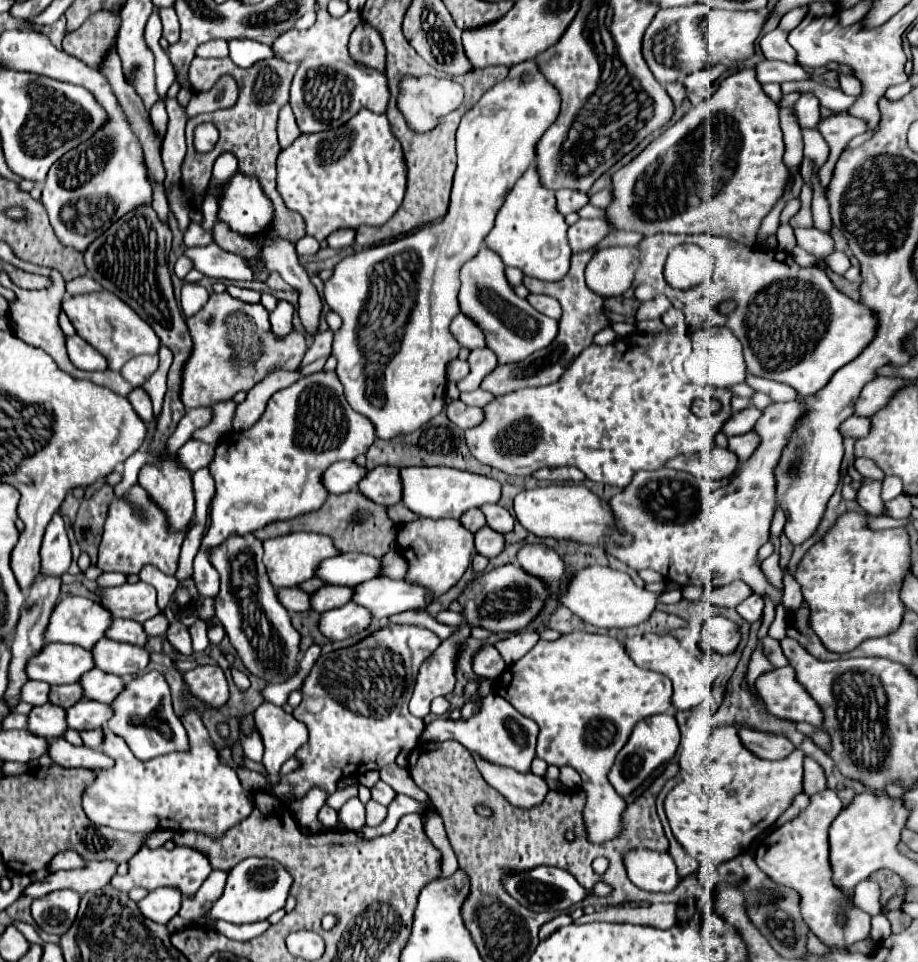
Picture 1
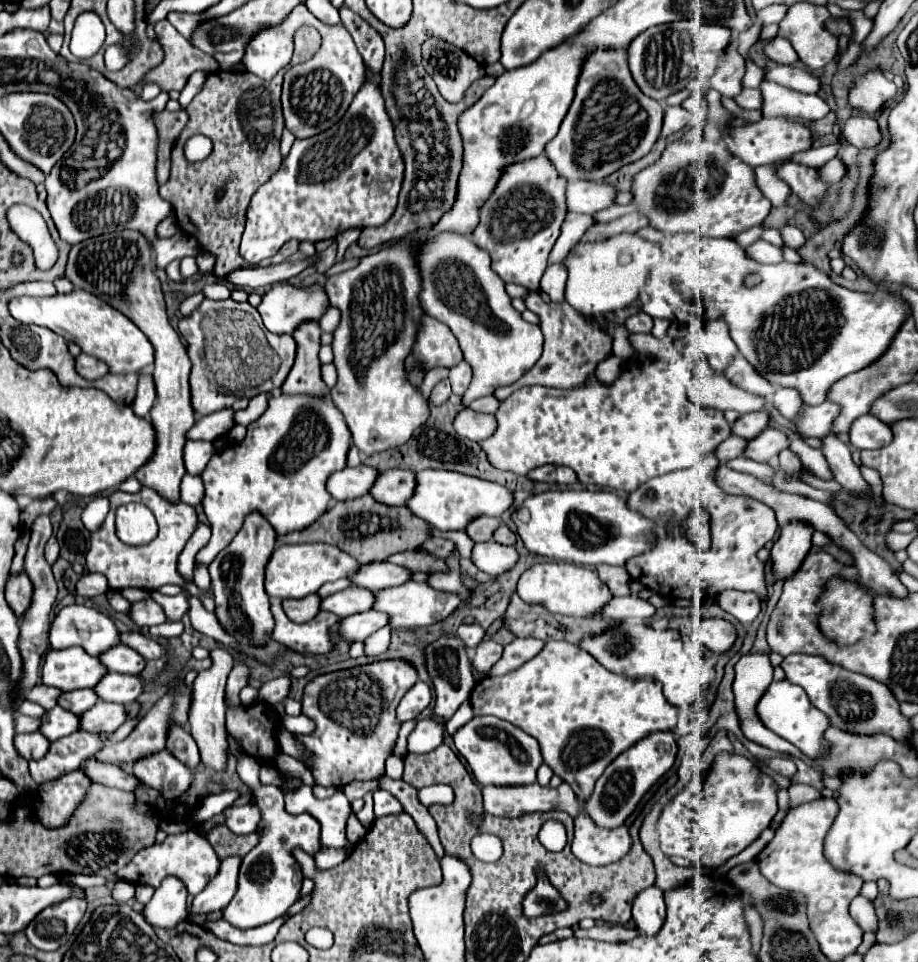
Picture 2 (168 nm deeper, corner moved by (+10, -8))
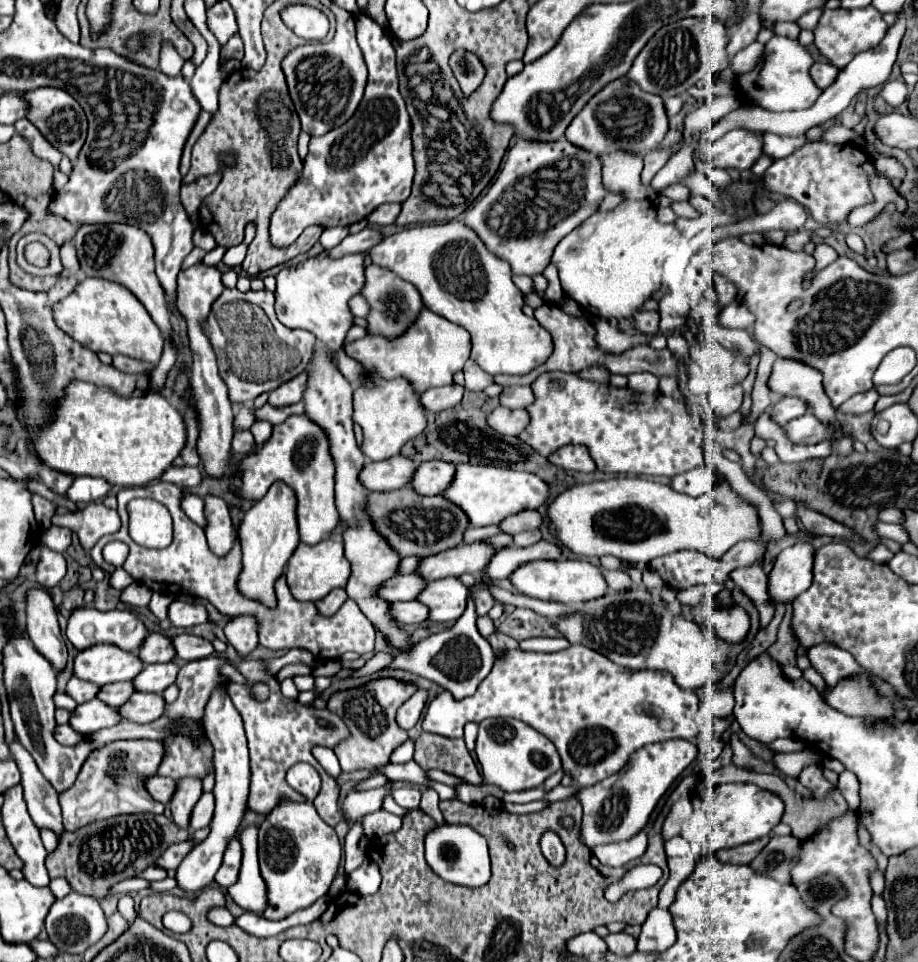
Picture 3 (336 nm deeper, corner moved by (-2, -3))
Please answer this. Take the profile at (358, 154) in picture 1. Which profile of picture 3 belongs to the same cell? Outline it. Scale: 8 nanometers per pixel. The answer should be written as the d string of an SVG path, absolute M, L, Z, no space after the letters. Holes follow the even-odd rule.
M365 14L357 18L357 41L369 68L365 96L347 124L311 138L301 178L271 216L271 242L275 246L293 244L311 224L323 228L339 224L349 226L367 218L385 202L405 202L409 198L415 176L411 120L399 92L395 50L381 26L371 22Z

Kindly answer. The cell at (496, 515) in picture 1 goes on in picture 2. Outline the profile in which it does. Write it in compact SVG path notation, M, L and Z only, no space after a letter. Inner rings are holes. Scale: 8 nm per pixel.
M499 525L499 529L495 529L493 539L501 545L513 545L515 543L515 533L507 527L507 525Z

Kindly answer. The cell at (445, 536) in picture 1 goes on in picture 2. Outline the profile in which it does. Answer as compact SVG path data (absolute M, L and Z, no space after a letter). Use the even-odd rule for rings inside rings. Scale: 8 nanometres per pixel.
M453 549L453 553L445 559L447 571L431 573L427 583L437 591L451 591L451 593L467 593L467 589L461 583L461 571L459 571L459 551Z

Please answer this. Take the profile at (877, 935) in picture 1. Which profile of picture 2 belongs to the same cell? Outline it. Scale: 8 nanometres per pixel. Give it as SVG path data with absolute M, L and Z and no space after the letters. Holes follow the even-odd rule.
M855 897L849 913L863 931L877 931L877 917L873 911L873 903L869 903L865 897Z

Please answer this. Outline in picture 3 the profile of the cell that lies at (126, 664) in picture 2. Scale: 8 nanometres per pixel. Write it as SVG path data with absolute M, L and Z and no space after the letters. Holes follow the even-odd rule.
M151 632L139 650L139 658L145 664L169 662L175 658L175 650L171 648L171 638L161 632Z

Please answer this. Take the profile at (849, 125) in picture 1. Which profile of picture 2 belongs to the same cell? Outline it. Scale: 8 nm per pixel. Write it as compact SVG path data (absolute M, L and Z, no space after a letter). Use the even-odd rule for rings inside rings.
M851 117L851 119L847 119L845 127L843 127L843 137L859 149L875 147L881 139L879 125L871 117Z

